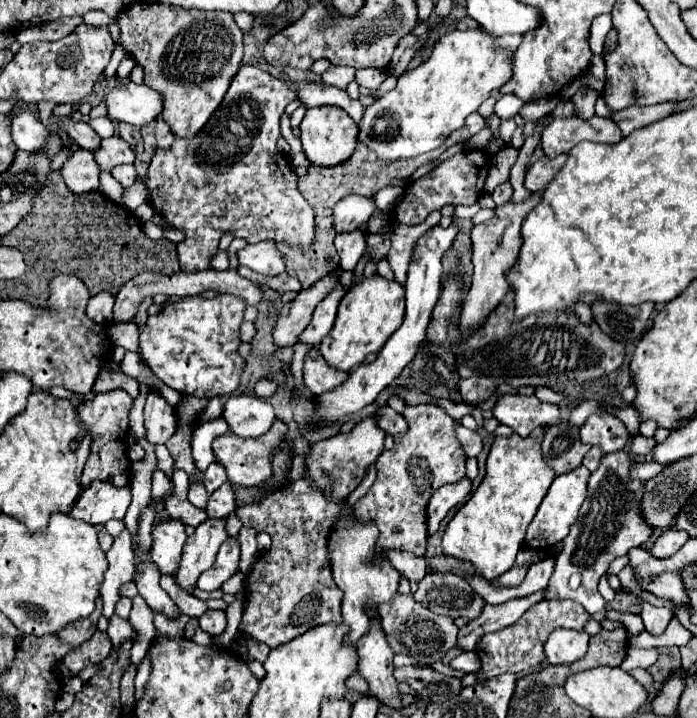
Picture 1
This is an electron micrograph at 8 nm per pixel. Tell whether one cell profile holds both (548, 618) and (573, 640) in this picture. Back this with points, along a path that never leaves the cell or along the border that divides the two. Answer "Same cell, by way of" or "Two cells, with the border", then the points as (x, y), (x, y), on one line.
Two cells, with the border (548, 665), (547, 657), (544, 653), (544, 645), (546, 644), (548, 637), (552, 634), (552, 631), (561, 628), (576, 631), (584, 631)

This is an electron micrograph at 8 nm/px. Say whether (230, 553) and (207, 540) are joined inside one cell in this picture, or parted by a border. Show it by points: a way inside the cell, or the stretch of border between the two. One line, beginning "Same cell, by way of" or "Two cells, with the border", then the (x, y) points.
Two cells, with the border (197, 586), (197, 582), (200, 578), (200, 575), (204, 571), (207, 571), (214, 564), (220, 545), (223, 545), (223, 543), (230, 539)

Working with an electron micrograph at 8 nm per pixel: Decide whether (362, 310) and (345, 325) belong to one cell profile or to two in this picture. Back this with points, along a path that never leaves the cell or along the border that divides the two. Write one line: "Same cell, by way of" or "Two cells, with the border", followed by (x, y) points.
Same cell, by way of (354, 319)

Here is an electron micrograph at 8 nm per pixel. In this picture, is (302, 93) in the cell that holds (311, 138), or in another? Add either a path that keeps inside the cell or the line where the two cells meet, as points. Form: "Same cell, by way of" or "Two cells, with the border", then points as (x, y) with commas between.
Two cells, with the border (308, 109), (317, 106), (336, 106), (341, 110), (347, 111), (348, 115), (358, 124)

